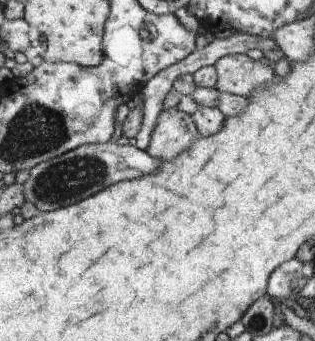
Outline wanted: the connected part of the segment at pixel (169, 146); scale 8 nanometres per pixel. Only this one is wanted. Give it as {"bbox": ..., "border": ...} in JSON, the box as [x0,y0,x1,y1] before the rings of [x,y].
{"bbox":[146,108,201,162],"border":[[[163,108],[157,116],[146,152],[163,162],[183,153],[201,135],[192,115],[179,108]]]}

